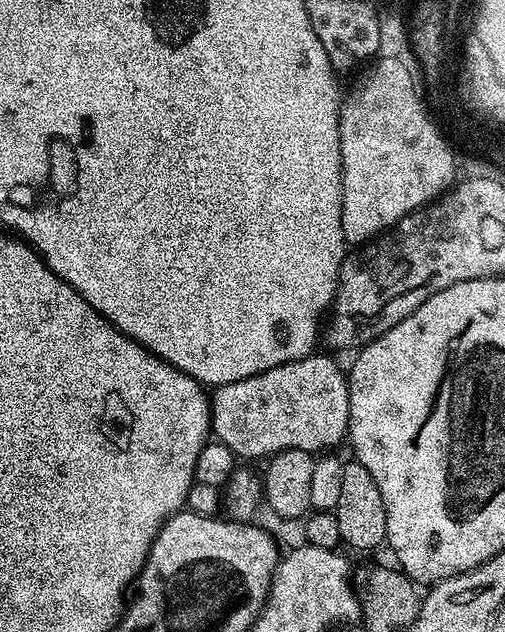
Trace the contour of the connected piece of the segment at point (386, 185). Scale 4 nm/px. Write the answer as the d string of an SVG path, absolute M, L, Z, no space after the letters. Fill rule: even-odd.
M350 86L340 113L342 240L363 245L393 227L405 215L432 202L454 182L454 150L426 107L425 93L417 87Z

